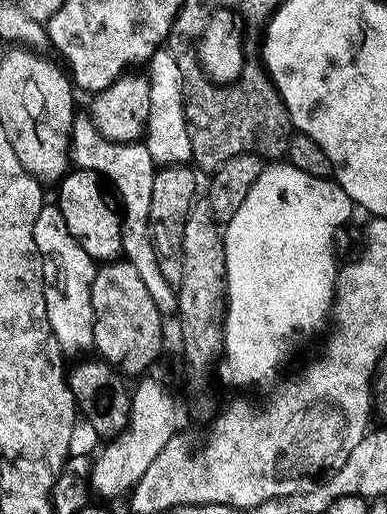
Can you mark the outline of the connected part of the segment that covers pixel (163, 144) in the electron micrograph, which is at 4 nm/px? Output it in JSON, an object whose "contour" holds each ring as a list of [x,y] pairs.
{"contour":[[[162,48],[150,63],[150,120],[146,145],[157,167],[182,166],[192,162],[192,145],[188,121],[184,111],[184,77],[180,71],[180,59],[171,49]]]}

